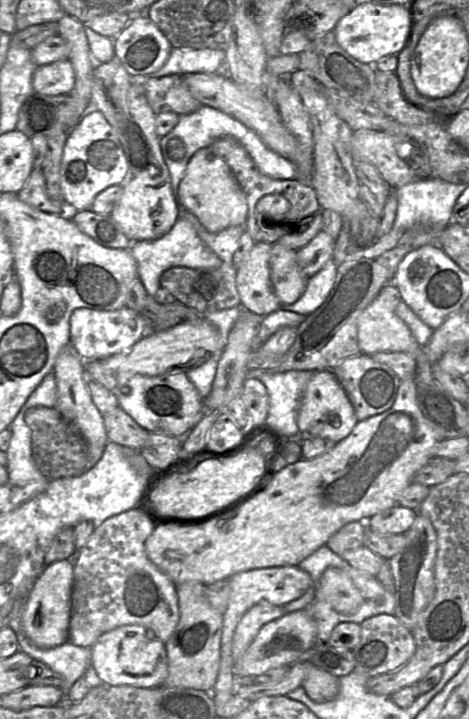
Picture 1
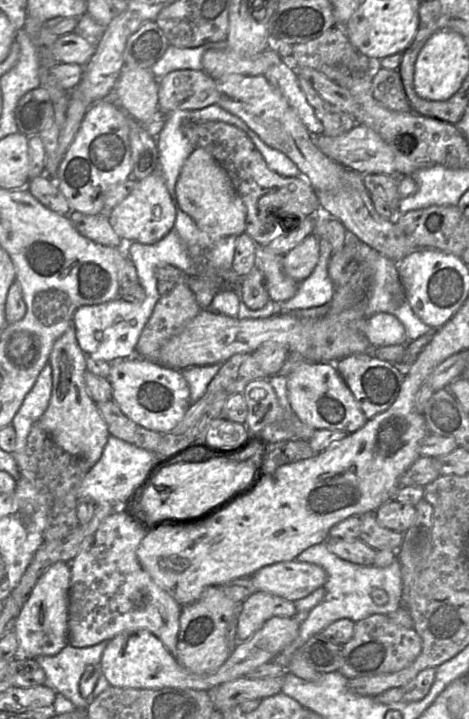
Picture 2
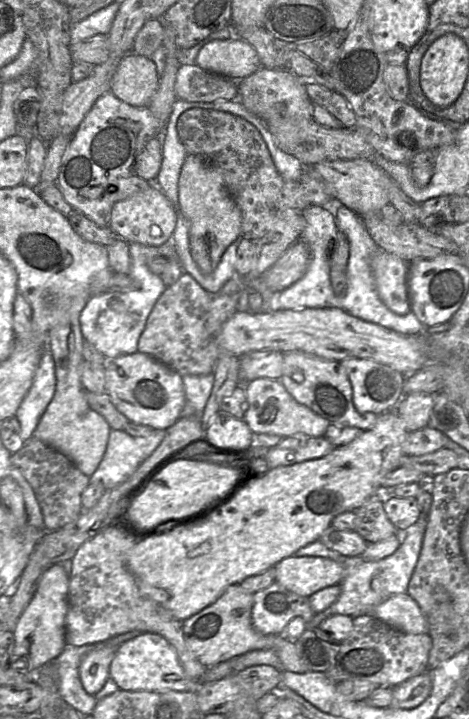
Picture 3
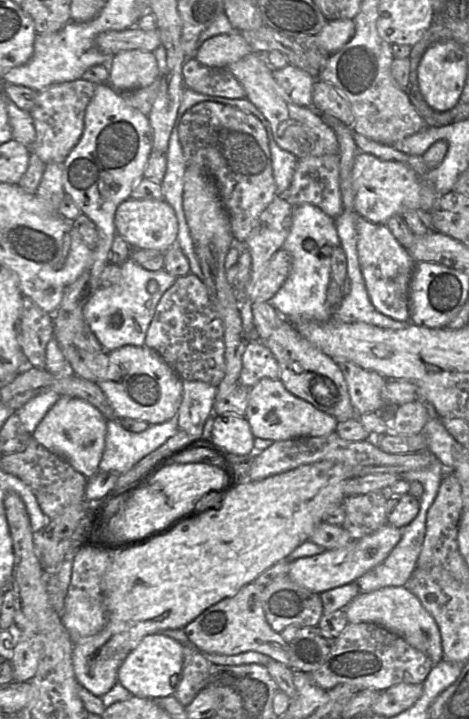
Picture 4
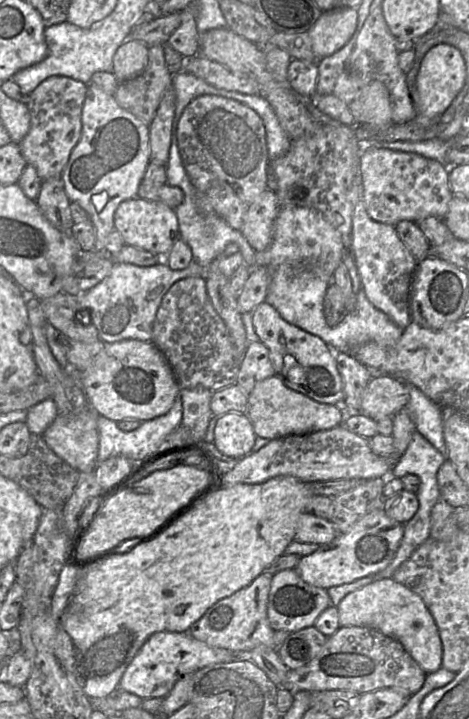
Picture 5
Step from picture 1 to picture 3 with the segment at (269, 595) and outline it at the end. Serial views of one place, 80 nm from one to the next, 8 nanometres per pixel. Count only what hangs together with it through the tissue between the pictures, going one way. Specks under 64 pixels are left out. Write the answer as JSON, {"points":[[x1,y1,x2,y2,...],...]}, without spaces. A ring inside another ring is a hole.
{"points":[[288,557,275,566,276,579,287,590,304,597,339,584,345,577,343,566,322,557]]}

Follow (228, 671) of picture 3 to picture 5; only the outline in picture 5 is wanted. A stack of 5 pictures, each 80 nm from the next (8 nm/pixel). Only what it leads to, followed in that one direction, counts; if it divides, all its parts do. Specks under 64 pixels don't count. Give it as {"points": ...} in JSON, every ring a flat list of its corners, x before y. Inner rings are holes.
{"points":[[157,632,152,634,137,652,122,675,118,687,142,699,165,698,184,675,195,673,212,664,231,662,233,659,232,651,210,647,187,632]]}

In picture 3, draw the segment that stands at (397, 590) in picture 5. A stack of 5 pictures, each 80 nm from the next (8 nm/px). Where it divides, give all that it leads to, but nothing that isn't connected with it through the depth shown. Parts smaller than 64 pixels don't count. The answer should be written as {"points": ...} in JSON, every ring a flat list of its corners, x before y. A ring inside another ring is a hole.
{"points":[[407,592,389,597,368,615,405,633,428,634,429,632,426,616]]}

